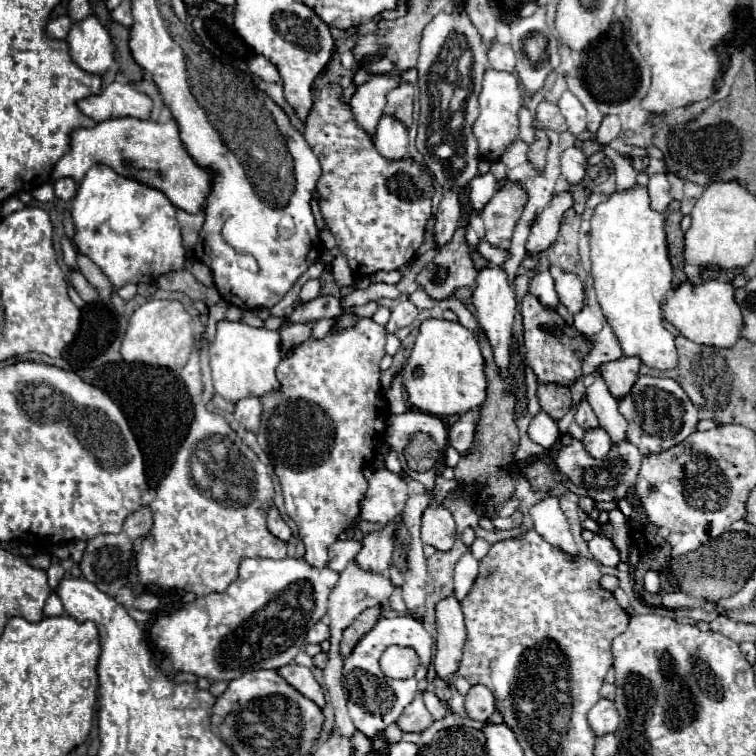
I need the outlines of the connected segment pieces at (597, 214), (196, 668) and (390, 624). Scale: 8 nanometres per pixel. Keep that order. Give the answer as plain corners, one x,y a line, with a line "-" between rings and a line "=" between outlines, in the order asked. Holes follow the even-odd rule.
634,186
626,192
614,192
606,202
598,204
592,216
590,228
590,260
596,300
612,326
614,336
620,342
622,356
638,356
640,362
654,370
670,370
678,364
678,352
674,346
674,334
664,328
662,304
672,290
672,266
668,260
664,216
650,208
648,190
=
242,558
238,578
224,590
198,596
192,602
180,604
172,610
158,610
148,630
152,644
170,658
174,672
190,672
210,682
230,682
246,672
260,668
282,668
300,652
306,632
324,618
328,610
328,596
338,584
338,572
332,568
314,568
304,558
=
390,616
390,618
380,618
374,628
362,636
362,640
354,646
352,654
344,660
344,668
342,668
342,688
346,692
346,700
348,700
348,712
350,718
354,722
354,726
368,736
370,740
374,740
380,732
384,732
392,722
398,720
398,716
402,714
402,710
412,702
412,698
418,692
418,682
422,678
426,678
426,670
428,664
432,660
432,636
424,630
424,626
410,618
410,616
-
392,646
412,646
416,650
416,654
420,656
420,668
416,670
416,676
408,678
408,680
390,680
382,674
380,670
380,656
382,652

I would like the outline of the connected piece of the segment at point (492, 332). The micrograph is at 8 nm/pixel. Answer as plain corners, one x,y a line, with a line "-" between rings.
484,268
478,274
478,286
474,290
472,302
476,308
476,320
480,324
480,328
484,330
492,352
494,352
494,362
498,364
498,372
500,376
506,380
508,374
508,366
510,366
510,344
512,344
512,324
514,324
514,314
516,314
516,294
514,288
508,284
506,274
500,268

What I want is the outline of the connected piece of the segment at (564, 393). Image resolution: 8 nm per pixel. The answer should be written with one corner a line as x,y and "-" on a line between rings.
538,384
538,400
542,410
554,420
560,420
572,406
570,390
560,384

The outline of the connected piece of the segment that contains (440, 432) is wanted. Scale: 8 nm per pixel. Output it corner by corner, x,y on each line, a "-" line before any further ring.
408,410
402,416
390,416
388,418
388,428
386,428
386,444
398,452
398,458
402,450
406,448
408,440
416,432
426,432
434,438
436,446
440,452
446,450
448,446
448,428
438,416
430,416
426,412
418,410

